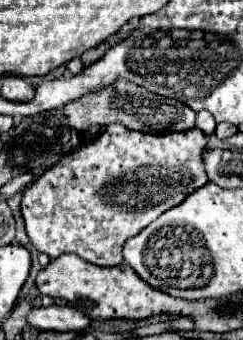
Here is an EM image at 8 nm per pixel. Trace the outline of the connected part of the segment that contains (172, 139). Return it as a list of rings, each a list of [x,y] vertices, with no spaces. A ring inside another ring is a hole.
[[[123,124],[107,126],[99,136],[65,154],[23,192],[21,214],[31,244],[49,258],[57,258],[61,254],[77,254],[85,262],[97,266],[121,264],[121,248],[127,238],[139,234],[147,224],[157,220],[157,216],[181,204],[191,192],[203,188],[203,184],[209,182],[207,172],[203,172],[205,150],[207,138],[197,126],[171,134],[137,132]]]

